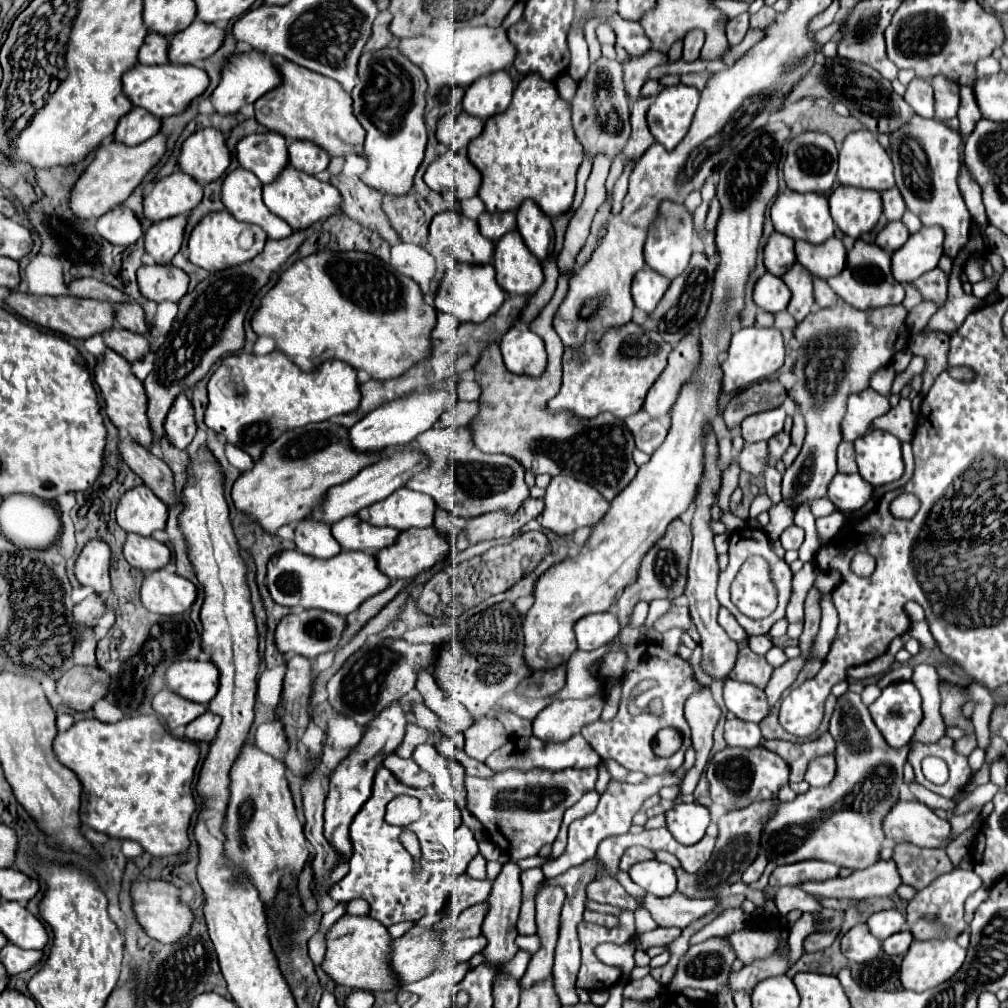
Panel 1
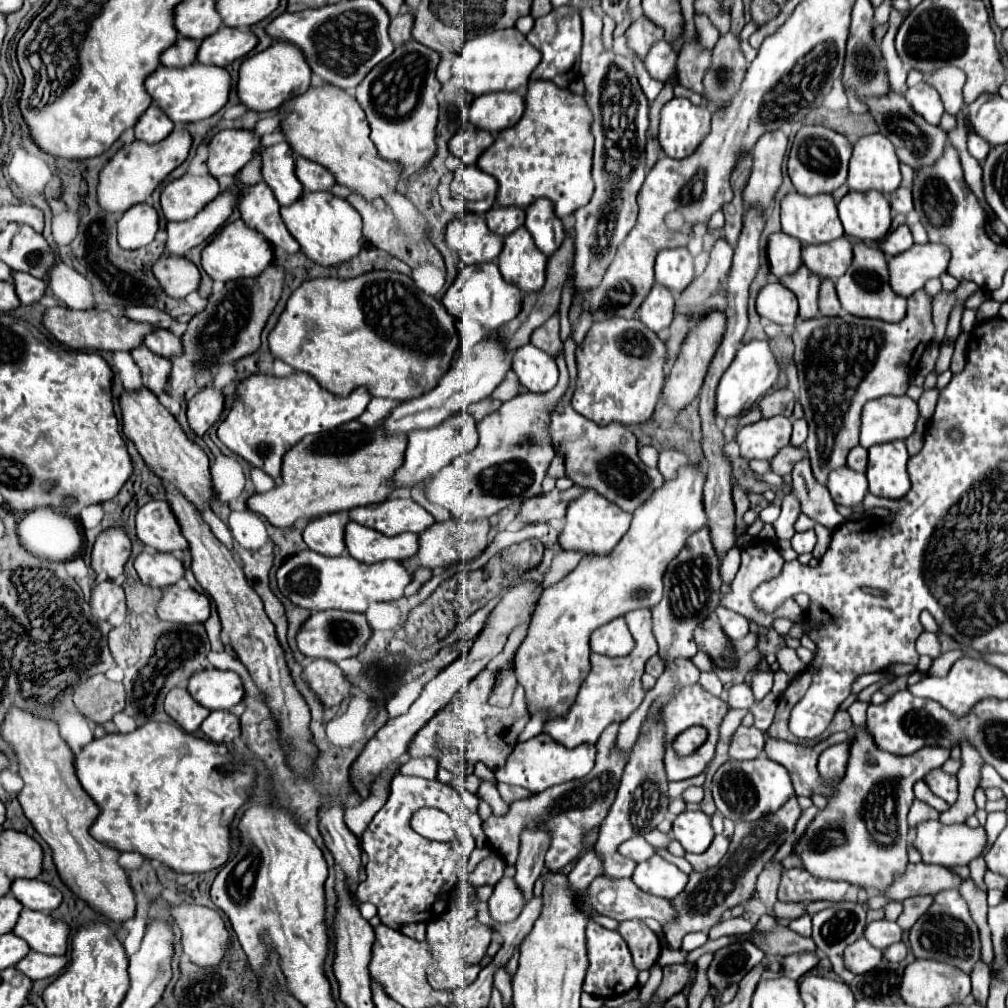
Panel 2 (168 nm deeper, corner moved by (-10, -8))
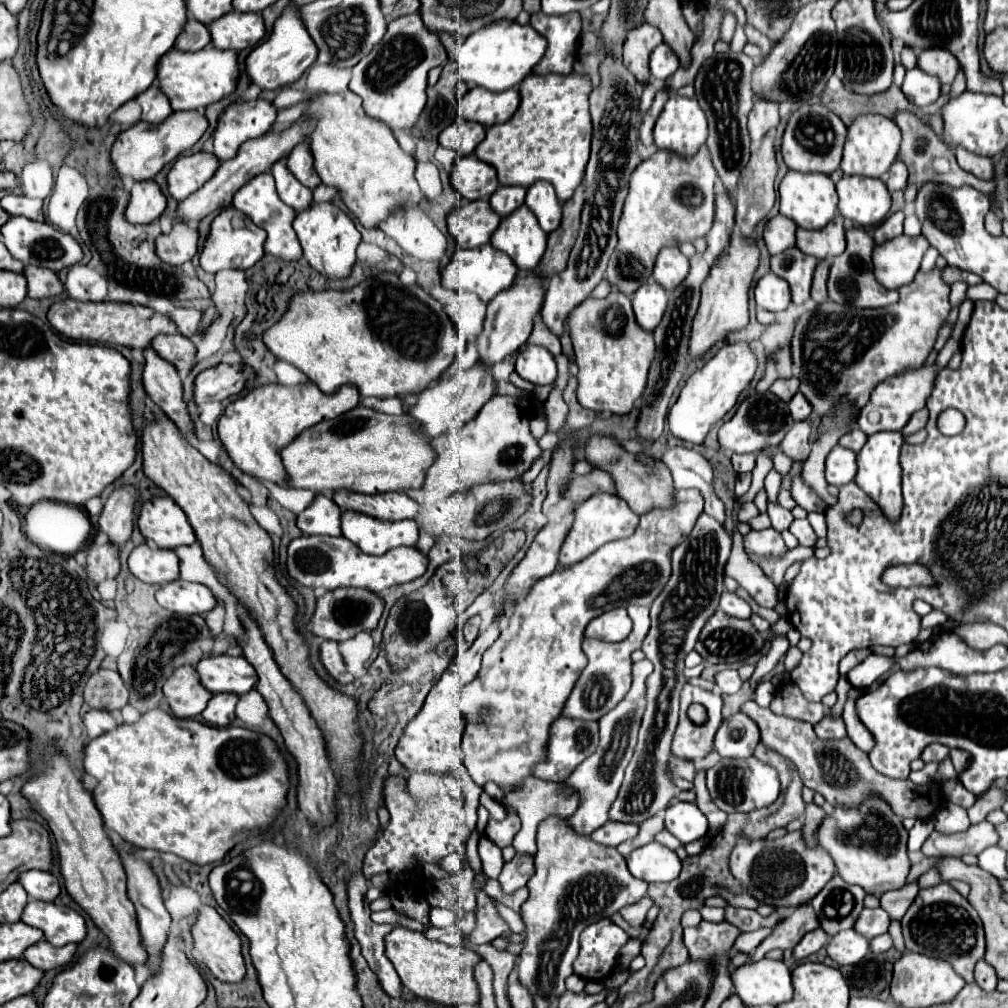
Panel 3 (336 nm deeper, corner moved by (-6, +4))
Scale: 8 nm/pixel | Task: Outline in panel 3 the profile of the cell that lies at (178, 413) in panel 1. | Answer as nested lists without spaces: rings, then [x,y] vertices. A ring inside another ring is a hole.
[[[218,364],[214,368],[208,368],[196,376],[194,382],[194,402],[206,404],[206,402],[220,402],[226,400],[228,396],[238,394],[246,380],[252,378],[254,372],[244,364]]]

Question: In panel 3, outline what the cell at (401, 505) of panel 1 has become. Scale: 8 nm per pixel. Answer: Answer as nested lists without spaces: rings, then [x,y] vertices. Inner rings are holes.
[[[338,492],[332,498],[342,510],[354,510],[368,514],[378,520],[406,520],[414,518],[420,510],[420,504],[406,496],[404,492],[386,492],[378,496],[364,496],[364,494],[350,494],[350,492]]]

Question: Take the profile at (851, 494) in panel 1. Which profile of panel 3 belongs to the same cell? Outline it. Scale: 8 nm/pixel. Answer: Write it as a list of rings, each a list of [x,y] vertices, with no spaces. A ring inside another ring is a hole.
[[[834,446],[826,458],[826,482],[842,486],[854,480],[856,476],[856,454],[842,446]]]

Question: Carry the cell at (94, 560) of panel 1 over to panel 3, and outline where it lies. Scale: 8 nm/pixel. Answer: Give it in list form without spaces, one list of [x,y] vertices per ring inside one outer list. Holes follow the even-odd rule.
[[[132,486],[114,488],[104,504],[104,512],[98,520],[98,528],[108,536],[114,546],[124,546],[130,540],[134,526],[134,502],[138,492]]]

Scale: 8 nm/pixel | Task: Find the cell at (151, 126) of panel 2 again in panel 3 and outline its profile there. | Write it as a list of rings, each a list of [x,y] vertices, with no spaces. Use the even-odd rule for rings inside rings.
[[[154,82],[146,92],[142,92],[136,102],[142,106],[142,116],[140,120],[150,122],[150,124],[160,124],[164,122],[166,116],[172,114],[170,102],[166,100],[166,96],[160,92],[158,82]]]

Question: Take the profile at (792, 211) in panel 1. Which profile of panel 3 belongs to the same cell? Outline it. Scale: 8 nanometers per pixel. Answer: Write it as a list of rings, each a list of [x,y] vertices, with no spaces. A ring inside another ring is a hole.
[[[790,170],[780,182],[780,214],[806,230],[824,228],[838,216],[838,194],[832,180],[826,174],[802,174]]]

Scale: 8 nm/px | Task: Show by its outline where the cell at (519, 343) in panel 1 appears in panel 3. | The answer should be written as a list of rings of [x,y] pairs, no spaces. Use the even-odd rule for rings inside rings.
[[[526,344],[516,358],[516,372],[532,384],[550,384],[556,378],[556,362],[544,346]]]

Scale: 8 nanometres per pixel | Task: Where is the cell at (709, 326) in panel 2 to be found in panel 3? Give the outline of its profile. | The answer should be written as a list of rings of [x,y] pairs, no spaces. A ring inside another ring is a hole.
[[[734,232],[728,252],[712,266],[710,276],[702,284],[702,300],[690,332],[690,348],[688,348],[690,362],[704,356],[716,342],[722,342],[732,330],[740,330],[748,324],[748,290],[752,284],[754,270],[758,266],[758,258],[760,252],[754,240],[740,238],[740,234]]]

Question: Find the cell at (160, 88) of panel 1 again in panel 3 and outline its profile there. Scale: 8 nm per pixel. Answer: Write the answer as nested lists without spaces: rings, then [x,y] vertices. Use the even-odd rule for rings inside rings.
[[[206,46],[200,52],[166,52],[156,64],[156,76],[160,80],[160,90],[170,100],[172,110],[196,110],[232,94],[238,80],[236,56],[238,52],[234,50],[218,50],[214,46]]]

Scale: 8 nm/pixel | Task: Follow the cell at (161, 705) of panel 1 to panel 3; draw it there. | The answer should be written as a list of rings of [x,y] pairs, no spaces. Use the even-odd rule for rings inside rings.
[[[180,666],[164,684],[164,696],[170,704],[170,710],[178,718],[198,716],[212,694],[200,684],[200,678],[194,666]]]

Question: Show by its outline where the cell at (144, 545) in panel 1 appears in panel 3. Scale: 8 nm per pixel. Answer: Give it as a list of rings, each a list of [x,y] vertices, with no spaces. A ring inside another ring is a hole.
[[[140,544],[128,556],[130,572],[148,584],[166,584],[178,578],[178,556],[174,550]]]

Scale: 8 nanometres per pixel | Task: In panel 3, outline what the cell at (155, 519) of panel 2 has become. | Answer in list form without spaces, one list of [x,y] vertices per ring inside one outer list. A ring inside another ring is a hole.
[[[170,496],[144,502],[138,514],[138,528],[144,538],[154,540],[158,548],[176,548],[182,544],[188,546],[196,540],[186,514]]]

